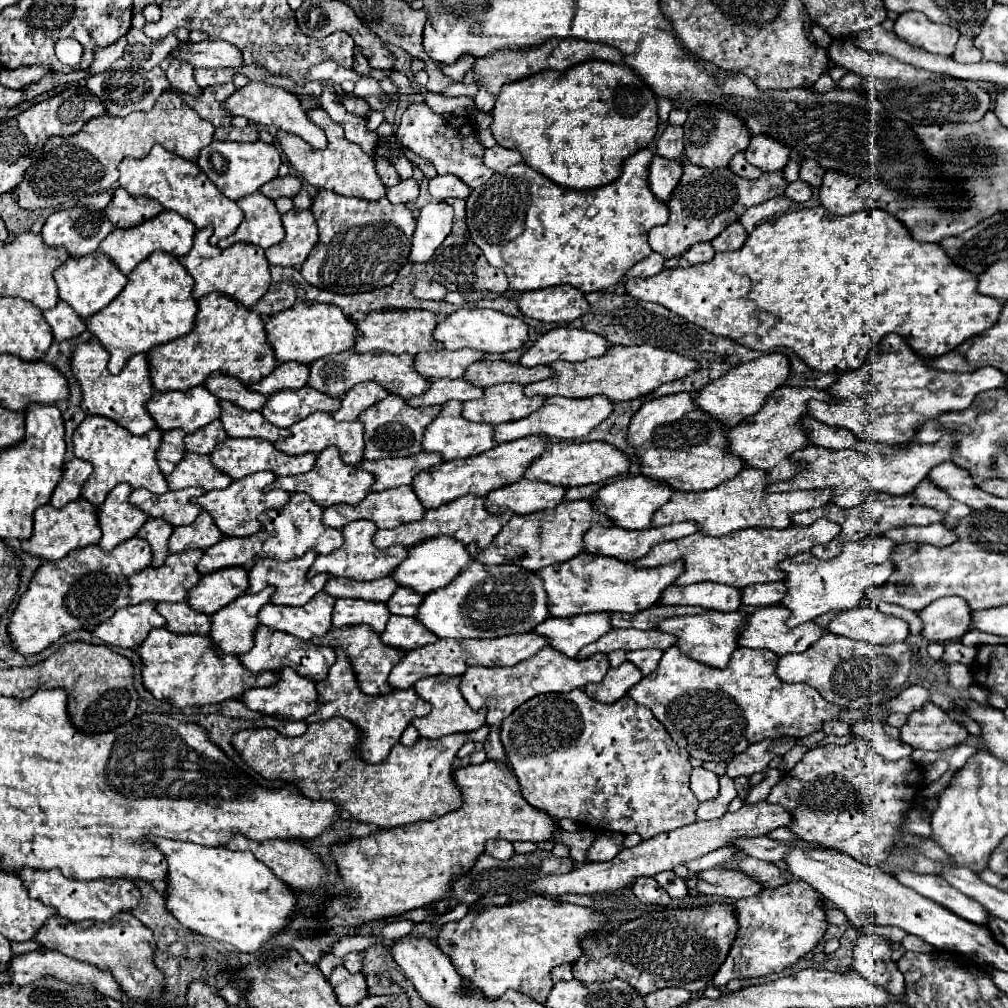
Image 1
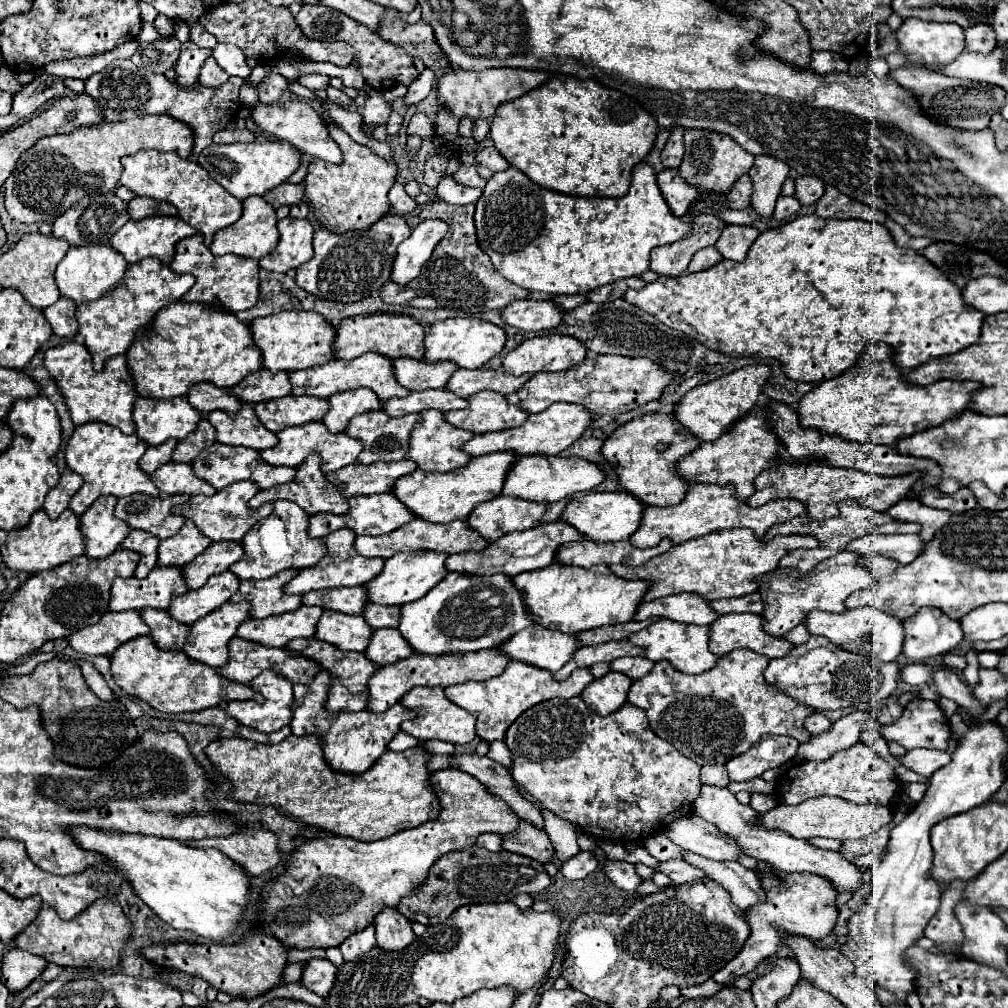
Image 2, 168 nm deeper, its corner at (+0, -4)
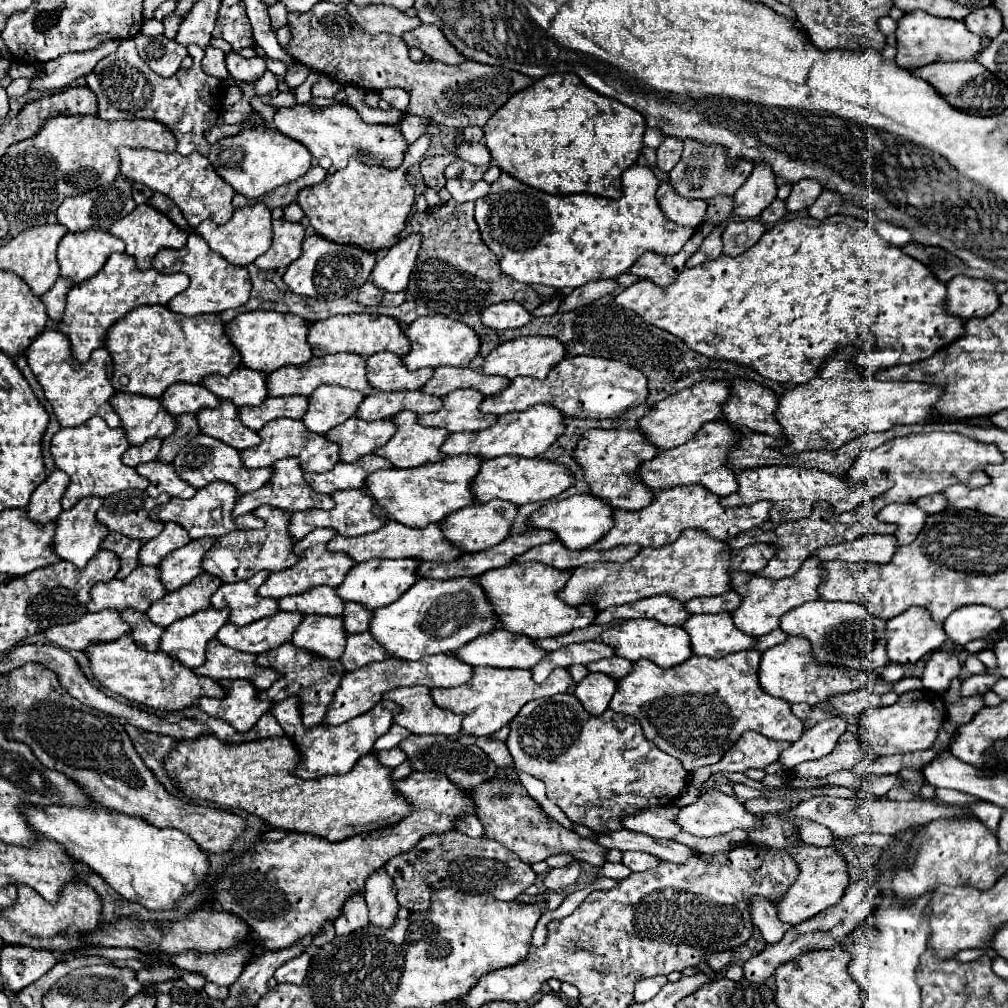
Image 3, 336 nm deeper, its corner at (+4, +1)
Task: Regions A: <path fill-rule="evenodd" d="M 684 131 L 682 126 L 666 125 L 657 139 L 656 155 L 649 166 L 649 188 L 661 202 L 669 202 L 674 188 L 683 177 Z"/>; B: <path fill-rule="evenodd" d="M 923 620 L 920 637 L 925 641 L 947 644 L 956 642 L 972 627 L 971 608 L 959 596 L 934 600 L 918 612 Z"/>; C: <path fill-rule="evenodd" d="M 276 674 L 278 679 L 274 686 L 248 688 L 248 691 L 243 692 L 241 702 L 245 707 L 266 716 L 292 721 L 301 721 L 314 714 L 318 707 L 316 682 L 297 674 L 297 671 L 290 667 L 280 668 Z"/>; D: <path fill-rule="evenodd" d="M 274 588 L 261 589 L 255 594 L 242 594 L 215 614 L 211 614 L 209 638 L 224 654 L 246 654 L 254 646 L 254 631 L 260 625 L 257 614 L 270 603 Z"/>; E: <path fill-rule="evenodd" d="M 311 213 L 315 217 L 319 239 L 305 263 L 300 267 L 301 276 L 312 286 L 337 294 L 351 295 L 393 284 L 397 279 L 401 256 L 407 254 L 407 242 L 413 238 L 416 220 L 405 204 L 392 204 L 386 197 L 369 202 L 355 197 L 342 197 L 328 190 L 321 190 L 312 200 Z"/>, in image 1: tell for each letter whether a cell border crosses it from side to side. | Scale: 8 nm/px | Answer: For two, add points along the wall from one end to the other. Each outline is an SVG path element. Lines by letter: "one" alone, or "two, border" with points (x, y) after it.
A: two, border (656, 155), (669, 159), (682, 159)
B: one
C: one
D: one
E: one

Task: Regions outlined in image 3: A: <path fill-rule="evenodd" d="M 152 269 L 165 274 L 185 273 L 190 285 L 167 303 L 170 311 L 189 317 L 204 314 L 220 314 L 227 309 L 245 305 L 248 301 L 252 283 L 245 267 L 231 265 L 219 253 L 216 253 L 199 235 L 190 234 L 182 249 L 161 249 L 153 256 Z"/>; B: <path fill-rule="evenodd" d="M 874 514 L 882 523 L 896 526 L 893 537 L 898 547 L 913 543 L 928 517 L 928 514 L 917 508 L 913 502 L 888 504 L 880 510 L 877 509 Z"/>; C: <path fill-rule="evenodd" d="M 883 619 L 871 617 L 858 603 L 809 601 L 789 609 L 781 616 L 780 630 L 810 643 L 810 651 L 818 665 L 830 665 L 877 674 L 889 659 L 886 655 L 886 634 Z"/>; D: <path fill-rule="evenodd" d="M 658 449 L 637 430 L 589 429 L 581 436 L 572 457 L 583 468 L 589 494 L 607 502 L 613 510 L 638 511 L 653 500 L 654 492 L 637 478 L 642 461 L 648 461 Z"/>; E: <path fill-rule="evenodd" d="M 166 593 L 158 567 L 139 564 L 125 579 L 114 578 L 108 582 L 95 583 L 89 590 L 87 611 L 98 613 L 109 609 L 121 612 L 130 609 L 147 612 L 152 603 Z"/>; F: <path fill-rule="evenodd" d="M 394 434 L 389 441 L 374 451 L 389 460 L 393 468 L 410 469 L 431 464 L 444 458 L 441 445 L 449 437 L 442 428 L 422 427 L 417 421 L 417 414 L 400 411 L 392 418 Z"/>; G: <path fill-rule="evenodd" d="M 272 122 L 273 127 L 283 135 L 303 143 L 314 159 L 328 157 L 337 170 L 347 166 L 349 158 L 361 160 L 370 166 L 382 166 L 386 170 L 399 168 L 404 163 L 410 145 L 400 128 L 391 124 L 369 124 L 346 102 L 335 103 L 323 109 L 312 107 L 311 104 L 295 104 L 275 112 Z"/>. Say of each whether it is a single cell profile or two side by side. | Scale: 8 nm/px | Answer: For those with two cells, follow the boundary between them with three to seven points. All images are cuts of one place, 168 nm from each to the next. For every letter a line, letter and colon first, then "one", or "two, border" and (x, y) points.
A: one
B: one
C: one
D: one
E: one
F: one
G: one

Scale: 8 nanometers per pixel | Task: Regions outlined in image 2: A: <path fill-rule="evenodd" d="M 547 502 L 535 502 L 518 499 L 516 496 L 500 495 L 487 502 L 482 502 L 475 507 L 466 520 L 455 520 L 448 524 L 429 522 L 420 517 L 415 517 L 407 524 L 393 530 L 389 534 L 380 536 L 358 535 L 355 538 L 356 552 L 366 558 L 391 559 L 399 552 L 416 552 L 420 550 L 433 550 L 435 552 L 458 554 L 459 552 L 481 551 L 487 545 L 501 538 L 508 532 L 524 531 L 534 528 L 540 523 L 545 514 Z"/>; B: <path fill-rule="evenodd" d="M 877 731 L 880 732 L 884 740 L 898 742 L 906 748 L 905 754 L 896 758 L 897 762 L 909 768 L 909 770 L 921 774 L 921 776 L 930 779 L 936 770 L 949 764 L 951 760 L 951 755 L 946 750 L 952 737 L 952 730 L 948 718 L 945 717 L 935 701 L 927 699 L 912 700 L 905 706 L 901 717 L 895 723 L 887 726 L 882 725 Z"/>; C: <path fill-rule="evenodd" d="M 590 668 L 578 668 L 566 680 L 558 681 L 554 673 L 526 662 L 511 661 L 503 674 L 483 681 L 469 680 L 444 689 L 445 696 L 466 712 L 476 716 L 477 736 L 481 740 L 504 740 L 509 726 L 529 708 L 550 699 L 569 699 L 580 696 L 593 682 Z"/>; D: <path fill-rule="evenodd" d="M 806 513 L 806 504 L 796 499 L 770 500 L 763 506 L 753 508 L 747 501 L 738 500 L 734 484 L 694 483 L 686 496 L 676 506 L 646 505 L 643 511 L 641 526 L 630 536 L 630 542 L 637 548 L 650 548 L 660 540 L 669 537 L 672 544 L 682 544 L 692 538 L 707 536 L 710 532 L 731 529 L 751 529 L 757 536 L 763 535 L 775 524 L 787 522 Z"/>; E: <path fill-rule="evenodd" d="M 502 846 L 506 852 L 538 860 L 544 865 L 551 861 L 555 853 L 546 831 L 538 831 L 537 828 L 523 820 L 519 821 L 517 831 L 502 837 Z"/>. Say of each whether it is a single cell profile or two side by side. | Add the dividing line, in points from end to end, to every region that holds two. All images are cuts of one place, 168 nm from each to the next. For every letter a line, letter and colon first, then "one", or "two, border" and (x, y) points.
A: two, border (465, 521), (477, 532), (489, 543)
B: two, border (907, 750), (913, 748), (934, 748), (945, 751)
C: one
D: one
E: one

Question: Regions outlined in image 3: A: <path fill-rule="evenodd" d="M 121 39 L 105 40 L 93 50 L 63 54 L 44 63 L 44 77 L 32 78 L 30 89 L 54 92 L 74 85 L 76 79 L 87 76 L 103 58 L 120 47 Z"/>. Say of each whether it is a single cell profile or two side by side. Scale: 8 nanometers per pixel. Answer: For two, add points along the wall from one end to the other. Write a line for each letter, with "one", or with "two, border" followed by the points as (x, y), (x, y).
A: one

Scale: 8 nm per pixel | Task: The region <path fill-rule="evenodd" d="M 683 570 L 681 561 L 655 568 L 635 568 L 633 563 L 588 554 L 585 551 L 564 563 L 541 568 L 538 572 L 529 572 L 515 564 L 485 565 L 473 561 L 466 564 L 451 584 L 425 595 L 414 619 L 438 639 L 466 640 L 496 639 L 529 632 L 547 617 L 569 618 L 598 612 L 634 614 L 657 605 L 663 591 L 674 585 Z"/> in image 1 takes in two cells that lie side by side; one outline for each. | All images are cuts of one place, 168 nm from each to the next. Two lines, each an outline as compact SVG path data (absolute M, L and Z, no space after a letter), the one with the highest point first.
M581 552L564 563L552 564L535 572L543 581L547 594L549 617L569 618L598 612L642 612L657 605L663 591L674 585L684 570L683 562L677 561L655 568L635 568L633 563L615 558Z
M471 562L445 588L423 597L414 619L438 639L496 639L532 631L549 617L543 581L515 564L485 565Z

